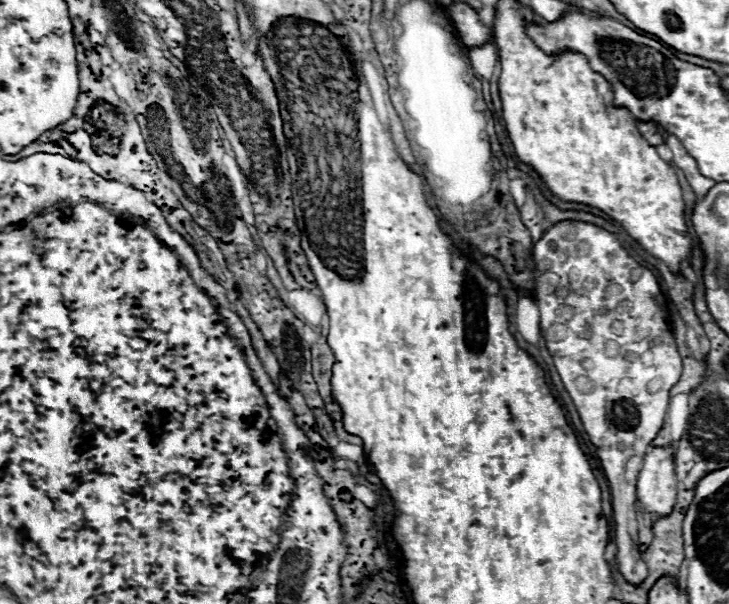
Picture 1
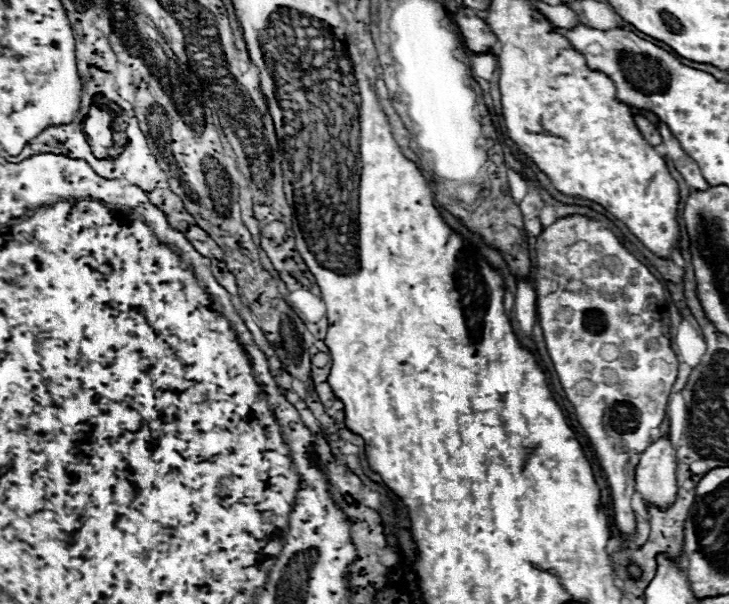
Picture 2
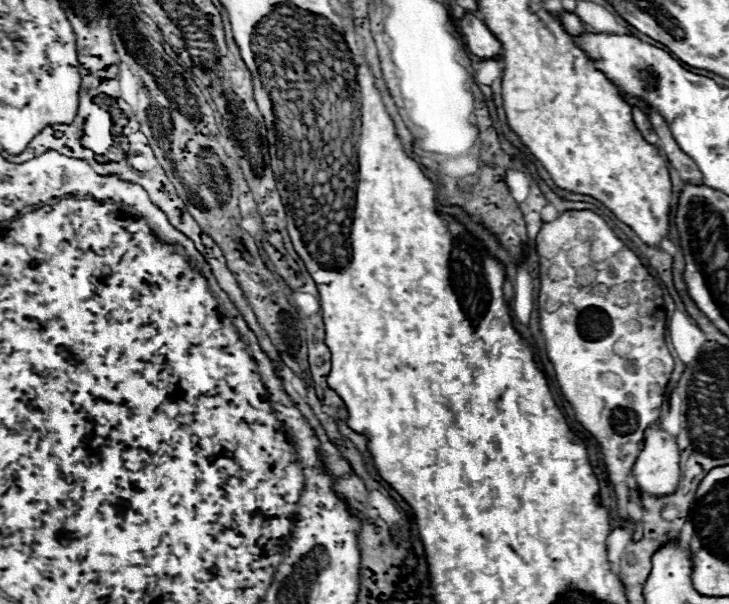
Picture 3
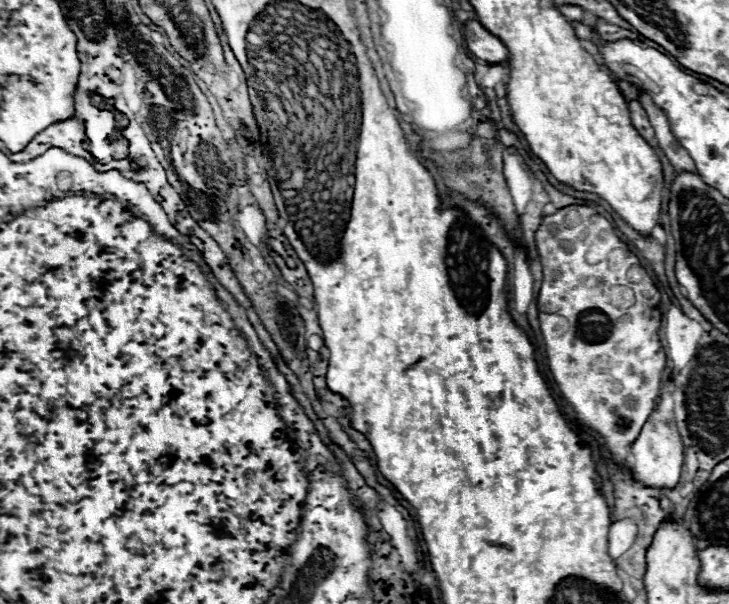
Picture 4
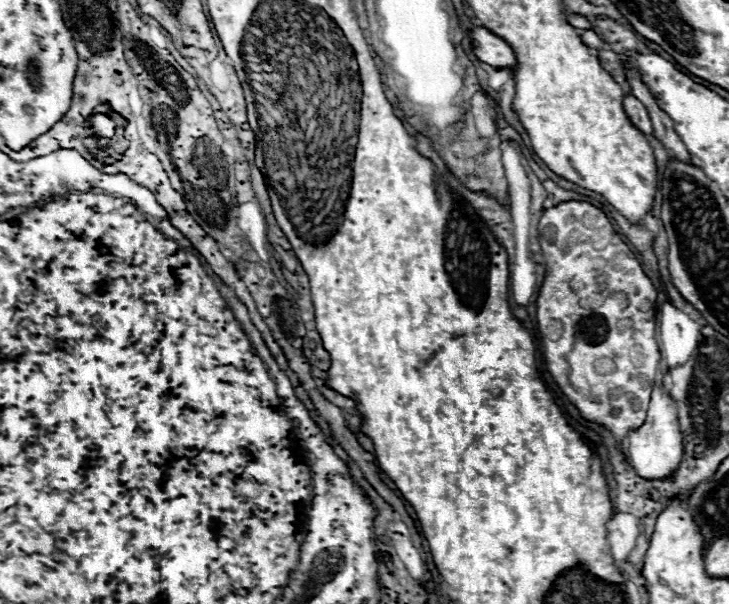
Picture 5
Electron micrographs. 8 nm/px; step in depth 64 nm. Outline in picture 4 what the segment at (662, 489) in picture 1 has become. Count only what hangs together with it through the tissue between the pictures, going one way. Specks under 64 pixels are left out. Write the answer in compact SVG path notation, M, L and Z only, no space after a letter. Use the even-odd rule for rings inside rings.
M660 408L652 412L648 422L644 424L640 436L630 448L630 464L634 468L636 480L650 488L674 488L680 480L680 470L684 462L684 448L678 434L676 424L664 424L660 418Z

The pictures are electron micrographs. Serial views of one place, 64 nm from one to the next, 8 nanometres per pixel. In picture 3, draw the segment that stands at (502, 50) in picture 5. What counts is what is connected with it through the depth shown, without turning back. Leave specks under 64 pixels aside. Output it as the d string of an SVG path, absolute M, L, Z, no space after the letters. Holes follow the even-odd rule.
M466 12L460 20L460 34L466 40L466 46L472 54L476 54L478 58L496 58L500 56L502 44L496 40L496 36L488 30L488 26L476 18L474 14Z

